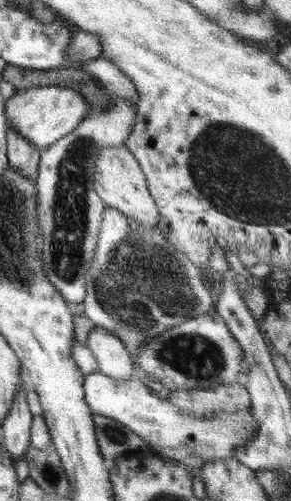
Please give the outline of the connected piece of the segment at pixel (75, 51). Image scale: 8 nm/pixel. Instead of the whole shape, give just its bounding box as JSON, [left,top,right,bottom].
[64,30,103,70]

